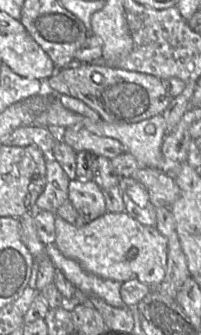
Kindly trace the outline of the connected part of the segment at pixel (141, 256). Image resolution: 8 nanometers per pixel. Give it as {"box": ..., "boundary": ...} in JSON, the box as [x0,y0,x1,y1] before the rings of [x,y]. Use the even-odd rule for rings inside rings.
{"box":[54,212,167,289],"boundary":[[[106,212],[82,227],[75,227],[56,215],[55,232],[54,245],[89,273],[119,282],[138,280],[152,289],[157,289],[164,279],[167,239],[155,226],[143,225],[125,212]]]}

